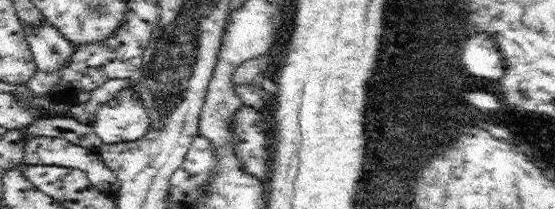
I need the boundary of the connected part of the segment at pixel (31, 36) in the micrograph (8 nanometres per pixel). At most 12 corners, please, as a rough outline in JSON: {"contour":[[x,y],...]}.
{"contour":[[46,18],[26,30],[38,72],[58,72],[76,46]]}

